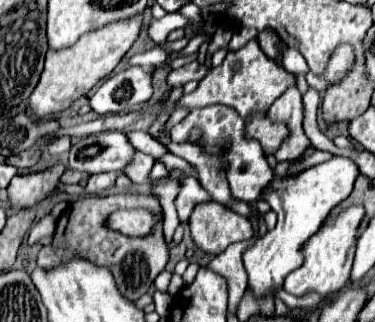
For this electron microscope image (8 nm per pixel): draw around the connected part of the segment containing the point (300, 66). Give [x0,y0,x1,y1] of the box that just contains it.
[283,48,309,74]

